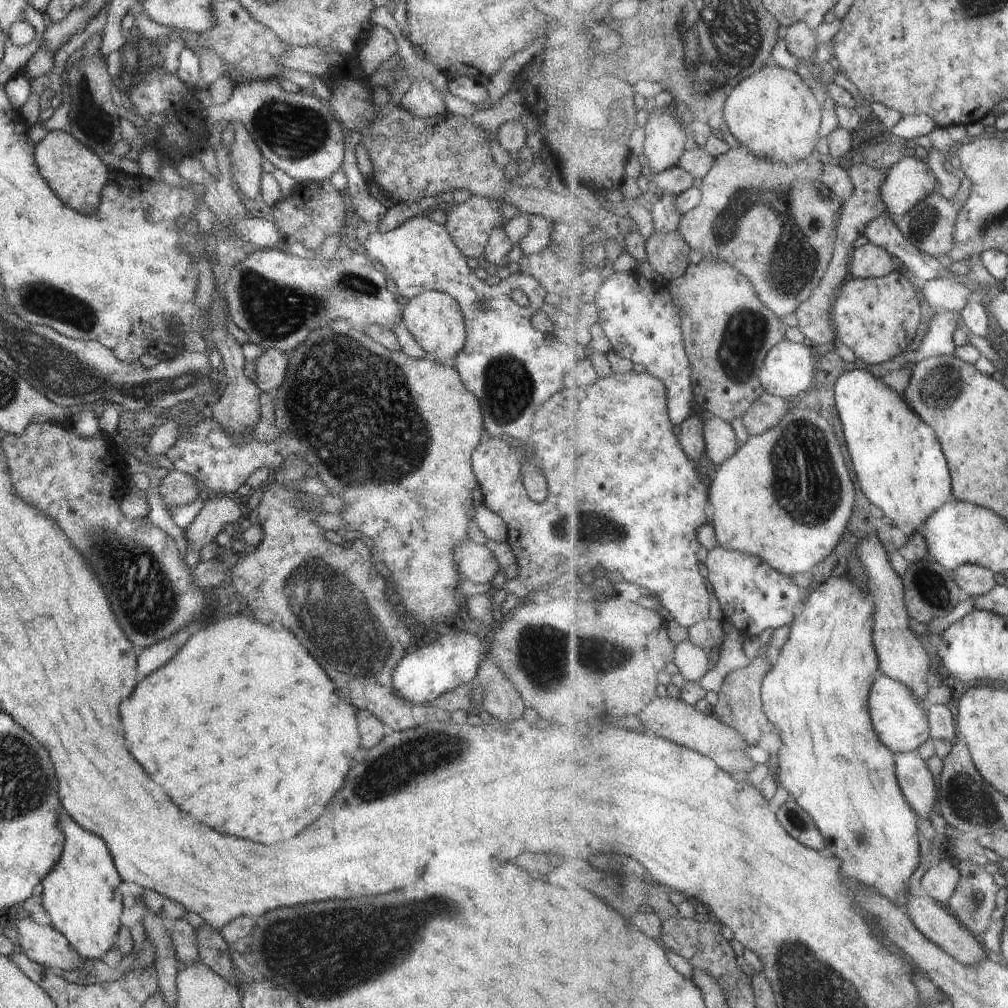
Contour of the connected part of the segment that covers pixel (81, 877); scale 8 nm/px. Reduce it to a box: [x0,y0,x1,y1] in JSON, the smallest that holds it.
[41,810,124,961]

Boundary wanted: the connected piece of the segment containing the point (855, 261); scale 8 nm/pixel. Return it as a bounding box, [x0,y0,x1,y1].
[852,241,897,278]

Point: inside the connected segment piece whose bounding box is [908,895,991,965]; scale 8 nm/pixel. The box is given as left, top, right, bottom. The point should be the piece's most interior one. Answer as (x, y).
(935, 919)

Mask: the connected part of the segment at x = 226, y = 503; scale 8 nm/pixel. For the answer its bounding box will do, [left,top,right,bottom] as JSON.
[184,495,241,552]

